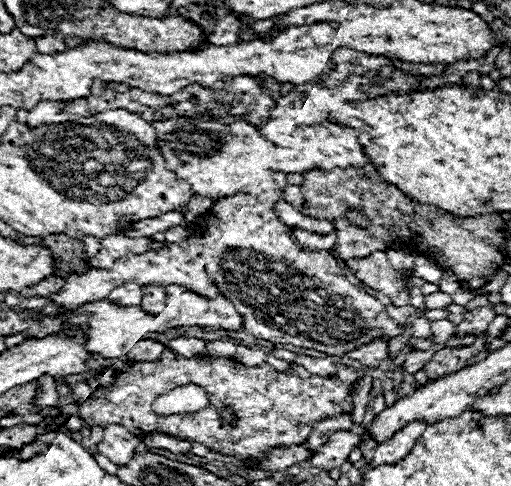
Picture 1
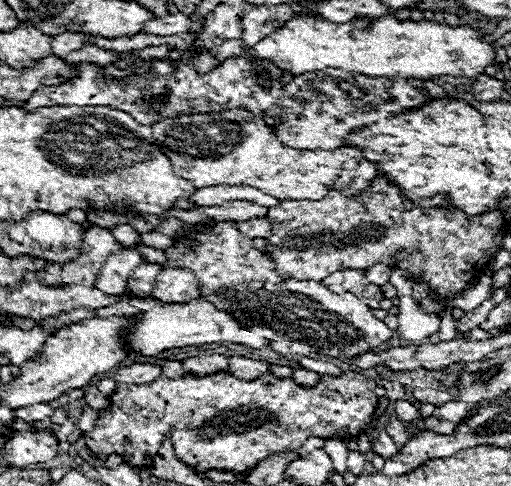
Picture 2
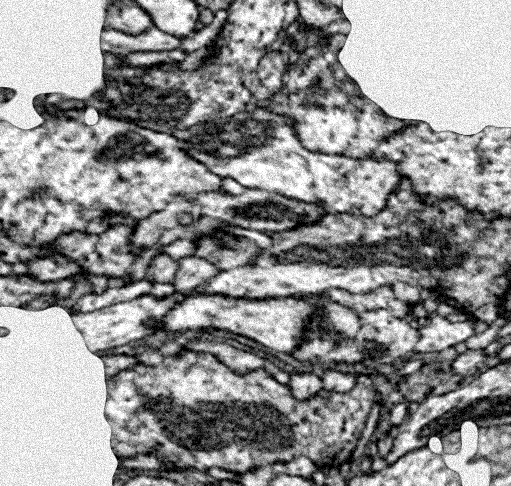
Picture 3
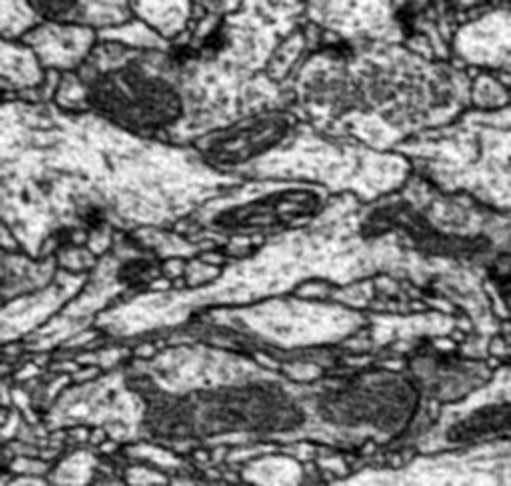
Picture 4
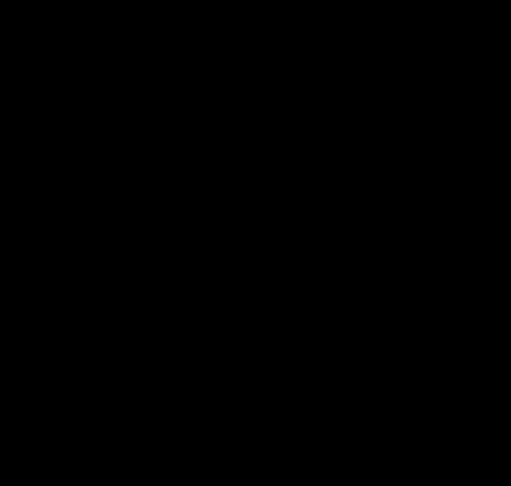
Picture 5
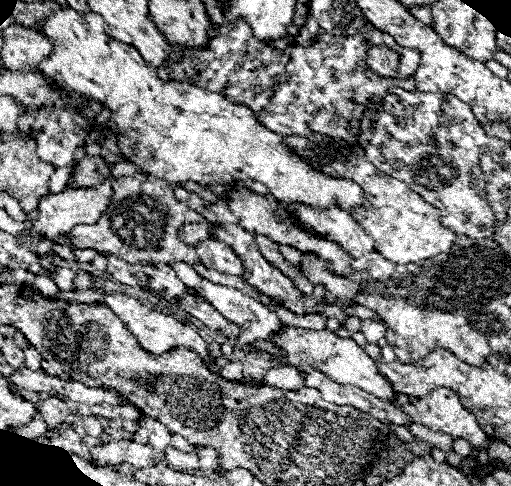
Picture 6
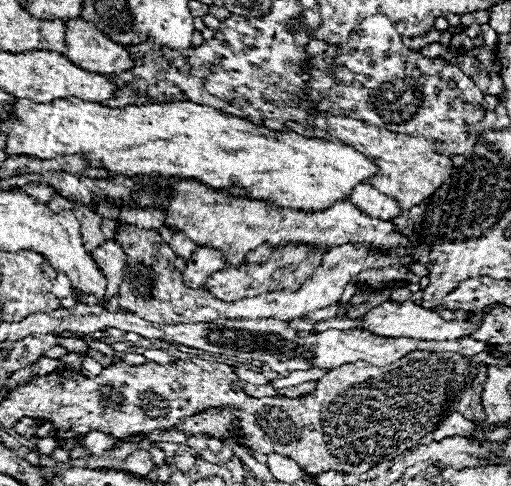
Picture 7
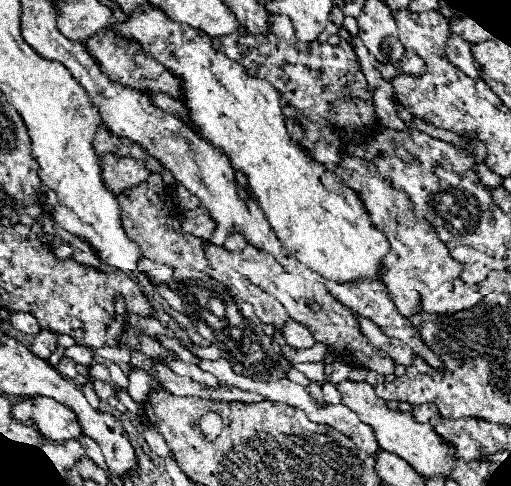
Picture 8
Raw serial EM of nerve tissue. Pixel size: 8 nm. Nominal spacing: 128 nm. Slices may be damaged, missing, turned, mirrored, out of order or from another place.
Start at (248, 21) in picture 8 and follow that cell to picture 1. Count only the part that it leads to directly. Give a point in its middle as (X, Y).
(9, 52)

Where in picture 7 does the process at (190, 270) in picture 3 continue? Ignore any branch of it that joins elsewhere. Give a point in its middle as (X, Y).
(287, 268)

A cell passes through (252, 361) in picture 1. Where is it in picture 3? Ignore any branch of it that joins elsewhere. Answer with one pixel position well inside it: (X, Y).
(240, 363)

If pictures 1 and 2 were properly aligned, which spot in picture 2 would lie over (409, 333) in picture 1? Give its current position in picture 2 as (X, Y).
(385, 343)

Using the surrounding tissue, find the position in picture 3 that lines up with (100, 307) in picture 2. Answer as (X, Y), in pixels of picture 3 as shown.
(85, 301)

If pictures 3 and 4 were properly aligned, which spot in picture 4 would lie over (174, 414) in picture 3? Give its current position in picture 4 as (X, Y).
(168, 403)

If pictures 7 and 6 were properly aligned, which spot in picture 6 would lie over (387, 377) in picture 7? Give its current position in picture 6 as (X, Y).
(329, 418)

